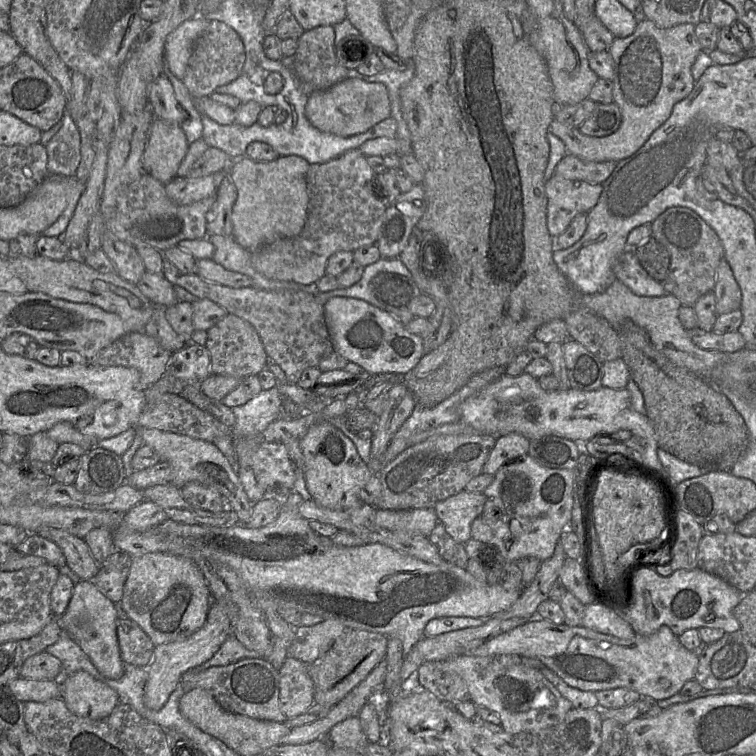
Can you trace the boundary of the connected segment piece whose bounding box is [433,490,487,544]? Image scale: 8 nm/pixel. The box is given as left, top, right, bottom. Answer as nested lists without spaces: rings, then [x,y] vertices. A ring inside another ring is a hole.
[[[463,490],[439,501],[433,509],[447,533],[456,542],[466,544],[471,539],[471,524],[482,514],[486,500],[483,493]]]

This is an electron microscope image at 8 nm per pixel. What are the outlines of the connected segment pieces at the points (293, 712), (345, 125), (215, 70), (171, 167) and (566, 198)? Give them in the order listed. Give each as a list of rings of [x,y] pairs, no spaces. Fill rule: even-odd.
[[[288,656],[279,670],[279,705],[287,719],[295,718],[314,703],[315,686],[308,664]]]
[[[348,77],[330,88],[310,93],[305,114],[311,125],[318,130],[336,136],[349,137],[364,133],[391,117],[391,103],[388,89],[383,83],[365,82]]]
[[[211,20],[194,45],[182,81],[193,98],[210,96],[217,93],[215,90],[218,87],[237,79],[244,63],[245,48],[238,33],[221,21]]]
[[[154,118],[142,157],[143,172],[166,184],[177,177],[190,144],[180,125]]]
[[[553,175],[545,183],[547,196],[547,228],[553,238],[558,238],[573,219],[588,213],[598,203],[602,184],[568,180]]]

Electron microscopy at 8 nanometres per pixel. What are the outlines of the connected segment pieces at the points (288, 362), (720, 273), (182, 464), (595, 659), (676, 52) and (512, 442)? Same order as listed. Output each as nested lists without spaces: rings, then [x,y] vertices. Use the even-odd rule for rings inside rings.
[[[163,259],[163,275],[172,285],[184,288],[198,299],[211,300],[228,314],[249,322],[257,331],[268,358],[280,366],[290,384],[297,384],[304,370],[318,367],[322,359],[334,352],[324,305],[316,300],[315,294],[303,290],[231,288],[206,281],[196,274],[184,274],[166,259]]]
[[[722,258],[718,265],[713,291],[718,315],[740,309],[742,299],[741,290],[725,258]]]
[[[141,429],[139,433],[143,445],[150,446],[159,455],[161,462],[166,462],[171,466],[170,484],[181,489],[189,482],[198,482],[213,488],[229,500],[232,511],[238,516],[239,524],[246,524],[250,520],[253,503],[244,492],[238,474],[233,469],[231,462],[212,442],[162,432],[157,429]]]
[[[537,615],[463,655],[498,656],[502,654],[518,654],[521,657],[538,659],[573,688],[593,692],[628,688],[635,690],[642,697],[651,697],[655,700],[666,699],[679,693],[686,681],[694,679],[699,663],[698,654],[686,649],[668,626],[661,626],[651,635],[636,634],[630,639],[620,639],[583,626],[568,626],[565,623],[557,625],[546,619],[538,619]]]
[[[648,19],[639,20],[630,36],[614,38],[609,48],[614,69],[613,102],[622,113],[617,131],[604,137],[587,136],[554,118],[550,132],[564,143],[567,153],[584,161],[619,162],[630,157],[670,117],[674,105],[690,94],[695,85],[691,68],[701,51],[694,24],[659,28]]]
[[[519,433],[496,437],[496,445],[483,466],[483,473],[495,475],[508,461],[528,453],[530,440]]]

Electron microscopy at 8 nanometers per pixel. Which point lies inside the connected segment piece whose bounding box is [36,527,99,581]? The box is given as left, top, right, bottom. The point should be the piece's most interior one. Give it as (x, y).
(78, 557)

